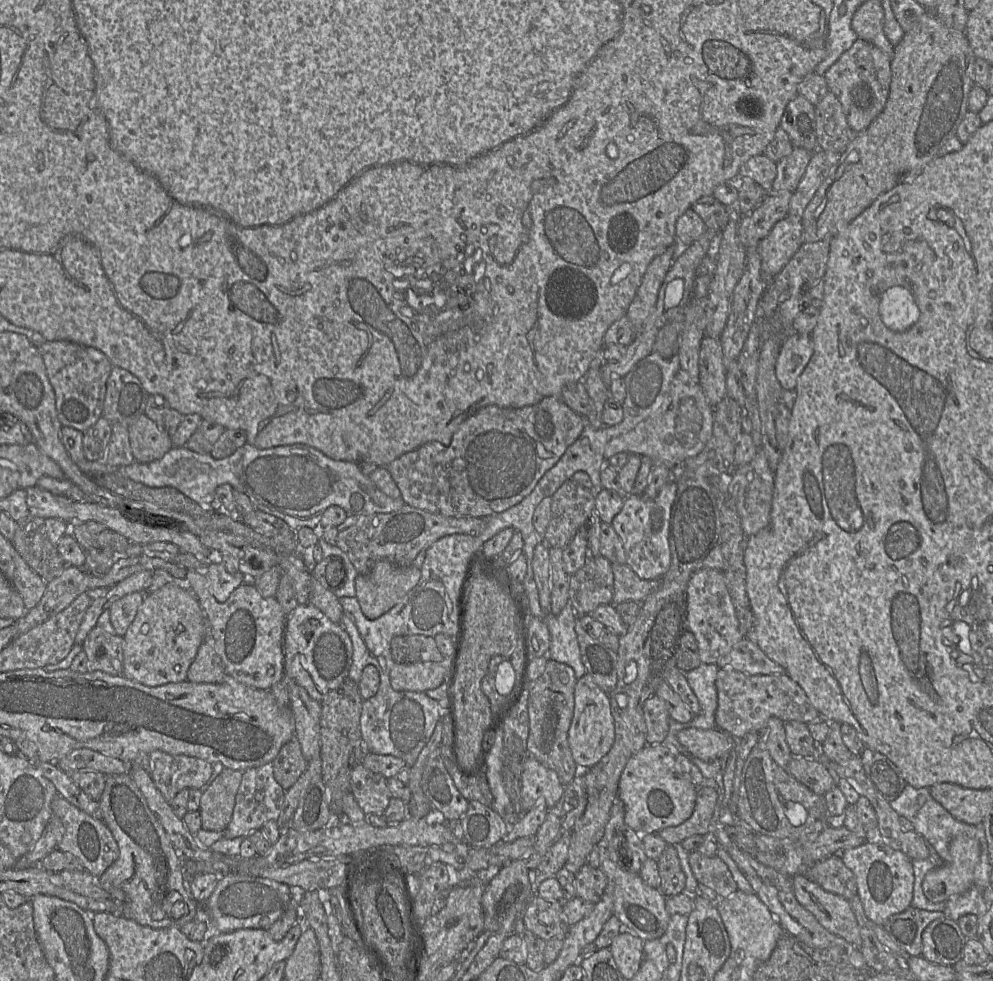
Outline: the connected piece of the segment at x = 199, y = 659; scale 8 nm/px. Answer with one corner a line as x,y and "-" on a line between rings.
208,622
208,633
187,672
187,680
194,683
220,683
225,677
223,662
215,649
215,640

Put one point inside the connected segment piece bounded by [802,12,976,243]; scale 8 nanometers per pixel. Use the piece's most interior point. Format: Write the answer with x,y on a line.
932,70

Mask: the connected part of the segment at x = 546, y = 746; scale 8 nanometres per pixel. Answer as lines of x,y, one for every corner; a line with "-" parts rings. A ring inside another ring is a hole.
549,659
541,676
530,682
528,696
529,733
527,752
545,767
553,770
565,787
581,770
573,760
568,730
573,717
574,689
577,678
567,664

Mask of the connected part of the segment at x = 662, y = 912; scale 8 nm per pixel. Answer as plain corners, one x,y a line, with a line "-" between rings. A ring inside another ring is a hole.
601,843
595,847
600,849
599,869
607,876
607,885
611,887
614,907
613,915
629,932
638,936
643,941
660,938
666,931
670,914
665,908
666,896
658,888
647,885
639,874
622,870
609,856
607,849

